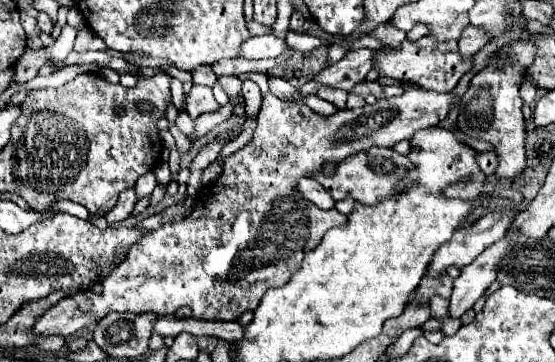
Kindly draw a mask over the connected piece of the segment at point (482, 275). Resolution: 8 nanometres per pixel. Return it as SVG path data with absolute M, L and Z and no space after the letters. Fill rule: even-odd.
M508 230L506 238L494 242L488 250L484 250L472 264L462 268L462 274L454 280L454 290L450 296L450 306L448 306L450 318L460 318L466 310L470 310L474 302L496 280L496 264L506 254L510 246L510 236L512 230Z

